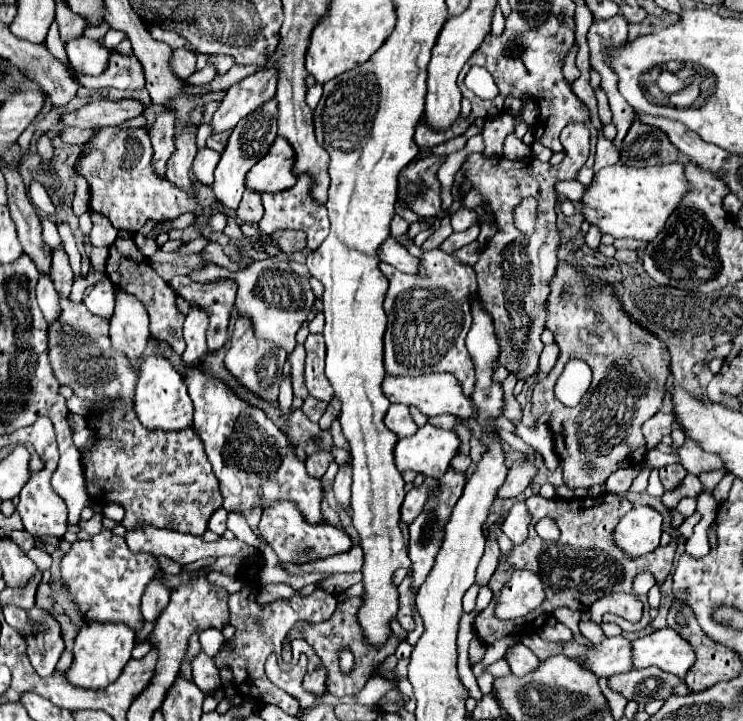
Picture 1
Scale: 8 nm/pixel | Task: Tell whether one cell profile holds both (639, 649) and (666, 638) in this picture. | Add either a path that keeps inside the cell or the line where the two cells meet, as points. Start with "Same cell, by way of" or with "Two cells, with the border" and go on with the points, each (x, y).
Same cell, by way of (653, 647)

